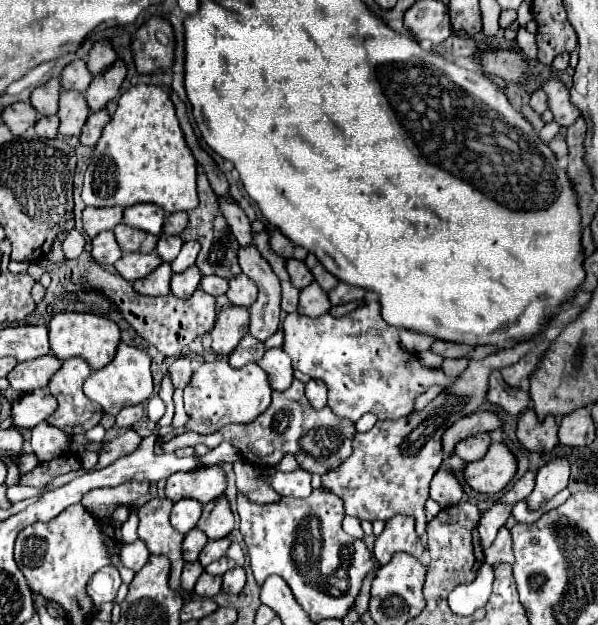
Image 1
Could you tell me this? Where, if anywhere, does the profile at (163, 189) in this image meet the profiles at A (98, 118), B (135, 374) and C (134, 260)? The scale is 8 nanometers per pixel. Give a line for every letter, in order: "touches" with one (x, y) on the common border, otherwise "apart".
A: touches (102, 132)
B: apart
C: apart

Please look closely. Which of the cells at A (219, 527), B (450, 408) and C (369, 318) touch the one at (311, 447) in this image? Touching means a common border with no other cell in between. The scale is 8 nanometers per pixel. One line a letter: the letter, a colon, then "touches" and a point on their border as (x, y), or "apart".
A: apart
B: touches (345, 459)
C: touches (339, 416)

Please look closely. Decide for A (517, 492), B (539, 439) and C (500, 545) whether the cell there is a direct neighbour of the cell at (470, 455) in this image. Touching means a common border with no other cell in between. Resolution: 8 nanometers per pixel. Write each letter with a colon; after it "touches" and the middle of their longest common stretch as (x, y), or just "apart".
A: apart
B: apart
C: apart

